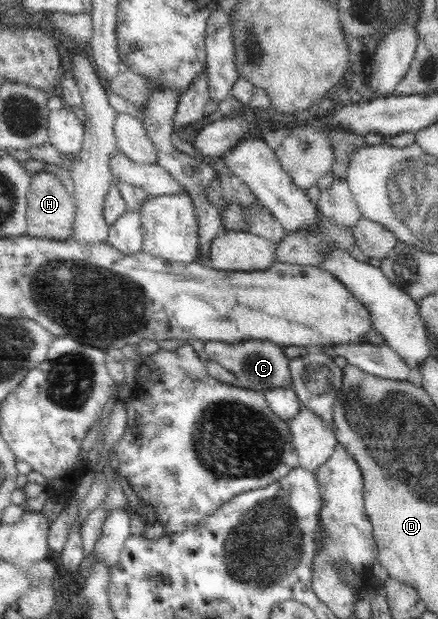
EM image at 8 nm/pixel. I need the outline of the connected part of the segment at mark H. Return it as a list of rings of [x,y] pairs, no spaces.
[[[42,170],[31,176],[27,194],[27,236],[46,238],[57,242],[68,241],[73,231],[76,203],[73,196],[65,190],[65,184],[53,173]]]

